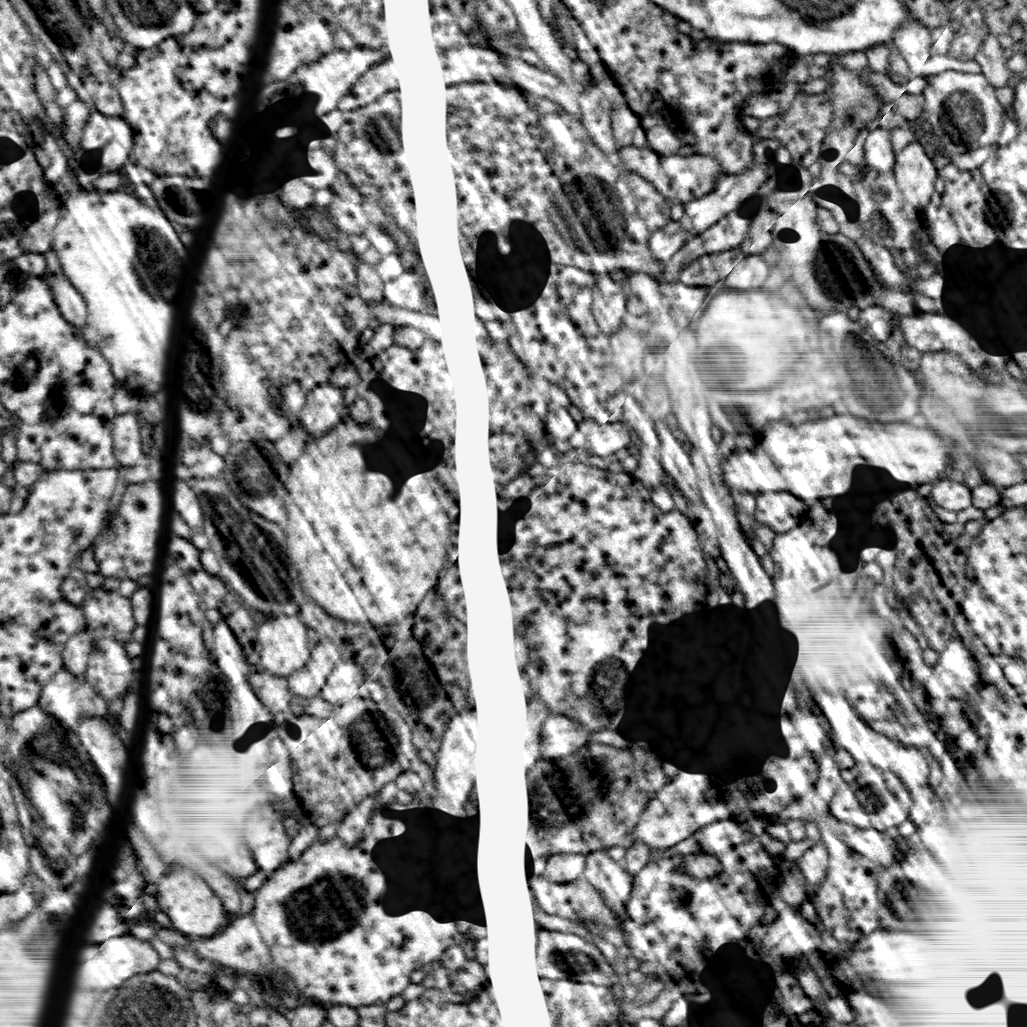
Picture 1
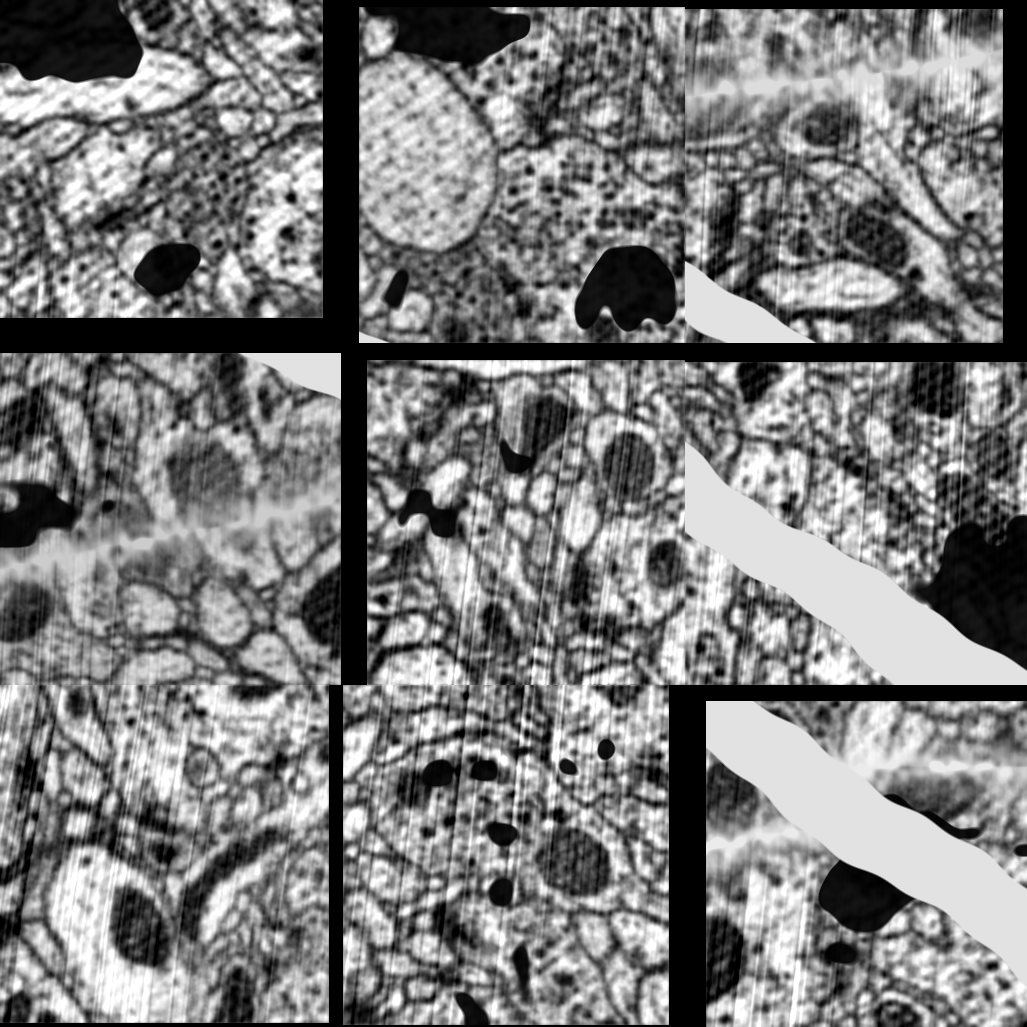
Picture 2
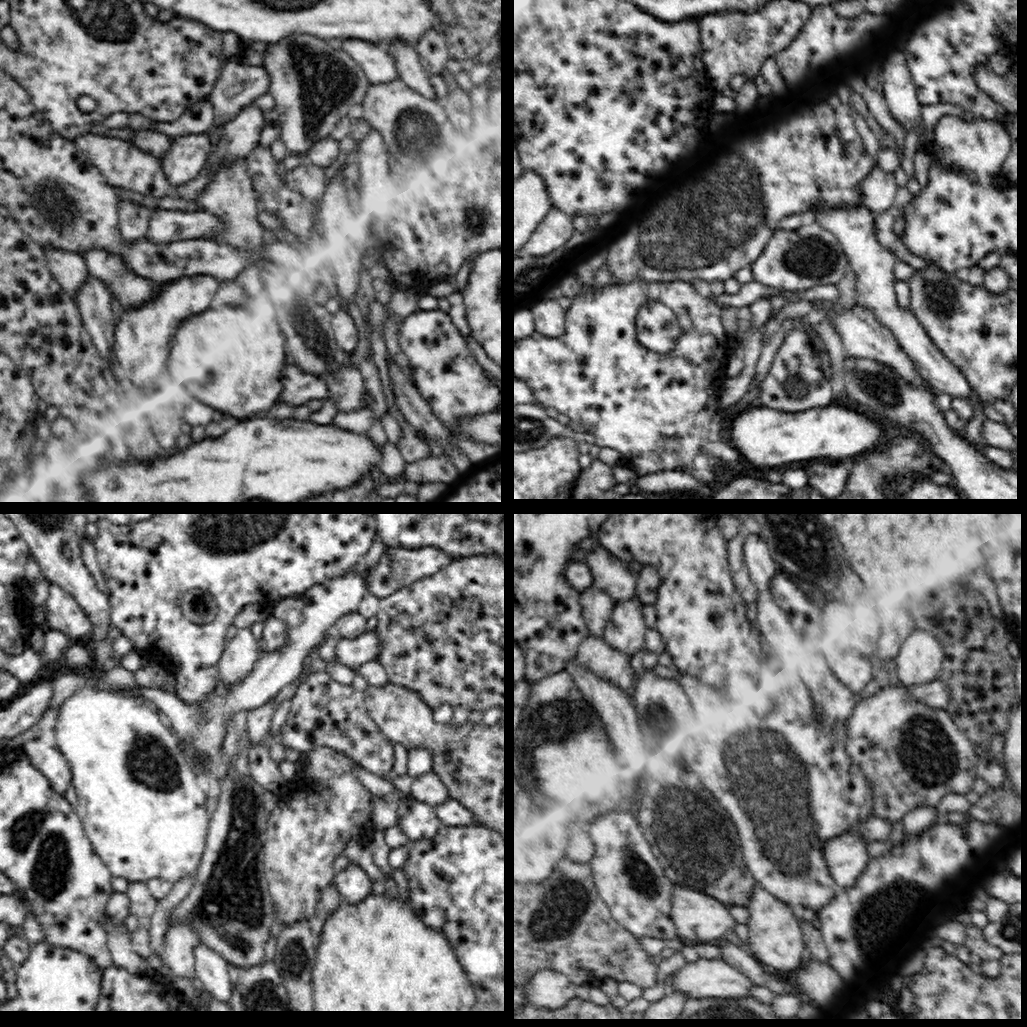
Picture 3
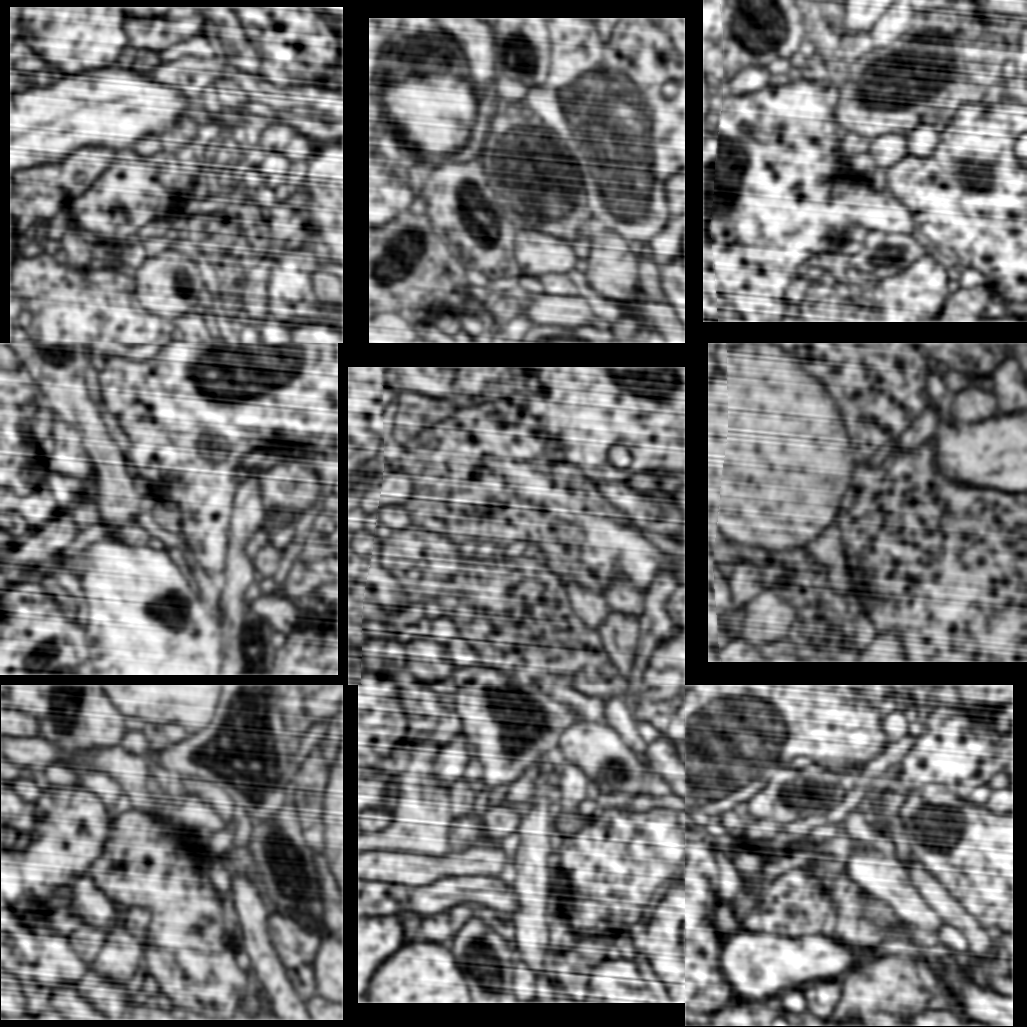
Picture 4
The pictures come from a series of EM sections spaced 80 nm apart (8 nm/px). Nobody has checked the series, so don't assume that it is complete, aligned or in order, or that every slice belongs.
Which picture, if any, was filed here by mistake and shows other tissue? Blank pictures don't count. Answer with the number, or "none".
none

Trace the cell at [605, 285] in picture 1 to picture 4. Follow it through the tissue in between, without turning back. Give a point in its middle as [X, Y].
[591, 608]

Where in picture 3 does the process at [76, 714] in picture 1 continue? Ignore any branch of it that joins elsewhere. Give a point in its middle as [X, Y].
[595, 654]

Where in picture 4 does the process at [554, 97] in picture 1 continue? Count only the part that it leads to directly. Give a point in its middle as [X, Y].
[415, 414]

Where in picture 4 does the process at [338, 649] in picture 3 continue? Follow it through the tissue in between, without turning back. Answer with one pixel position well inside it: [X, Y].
[395, 490]

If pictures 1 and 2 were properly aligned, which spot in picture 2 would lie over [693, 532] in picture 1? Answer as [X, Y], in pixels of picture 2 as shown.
[677, 204]

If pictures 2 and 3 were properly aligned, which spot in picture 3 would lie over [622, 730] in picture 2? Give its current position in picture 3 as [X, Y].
[107, 67]

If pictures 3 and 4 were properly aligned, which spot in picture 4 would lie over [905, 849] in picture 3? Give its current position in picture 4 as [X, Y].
[728, 113]

